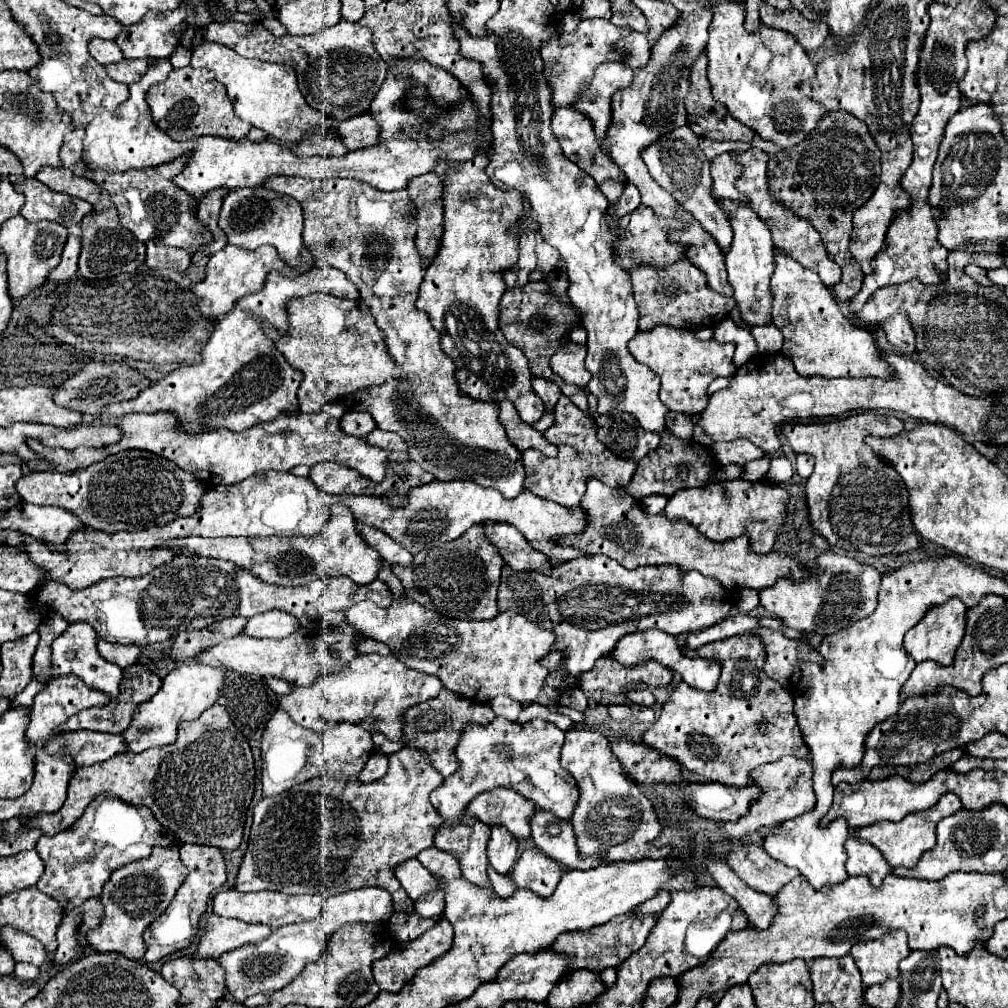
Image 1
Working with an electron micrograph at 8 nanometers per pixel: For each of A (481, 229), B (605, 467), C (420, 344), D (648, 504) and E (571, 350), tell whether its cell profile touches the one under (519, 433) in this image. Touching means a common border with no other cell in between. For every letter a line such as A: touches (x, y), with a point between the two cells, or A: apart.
A: touches (516, 411)
B: touches (542, 452)
C: touches (505, 431)
D: apart
E: apart

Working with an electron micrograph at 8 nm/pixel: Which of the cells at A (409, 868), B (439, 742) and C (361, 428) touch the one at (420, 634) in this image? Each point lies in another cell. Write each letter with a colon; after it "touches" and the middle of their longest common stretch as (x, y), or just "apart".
A: apart
B: touches (472, 699)
C: apart

